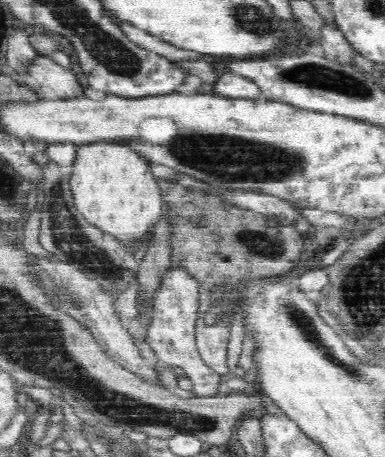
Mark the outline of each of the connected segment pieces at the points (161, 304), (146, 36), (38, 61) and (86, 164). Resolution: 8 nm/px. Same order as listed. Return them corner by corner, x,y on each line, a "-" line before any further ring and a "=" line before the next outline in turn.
172,266
167,274
164,274
160,288
156,290
153,300
152,318
149,327
147,328
147,337
145,342
148,343
155,352
155,355
162,362
167,362
172,367
180,366
185,372
185,375
190,378
194,386
193,392
198,397
214,397
218,394
225,393
220,384
222,376
219,375
213,368
202,360
195,340
195,326
198,318
198,289
199,281
194,280
185,268
=
115,19
115,22
120,24
120,28
124,30
124,35
128,36
128,39
132,39
137,46
159,54
167,60
198,60
198,58
204,58
200,52
183,50
128,22
120,22
118,19
=
44,55
38,56
28,66
27,75
34,77
41,89
55,98
74,98
82,96
82,85
70,68
56,64
=
90,143
78,146
76,160
71,166
71,194
77,211
92,226
114,236
113,240
122,244
136,244
144,238
152,224
163,218
163,199
158,180
150,171
150,162
127,147
127,144

